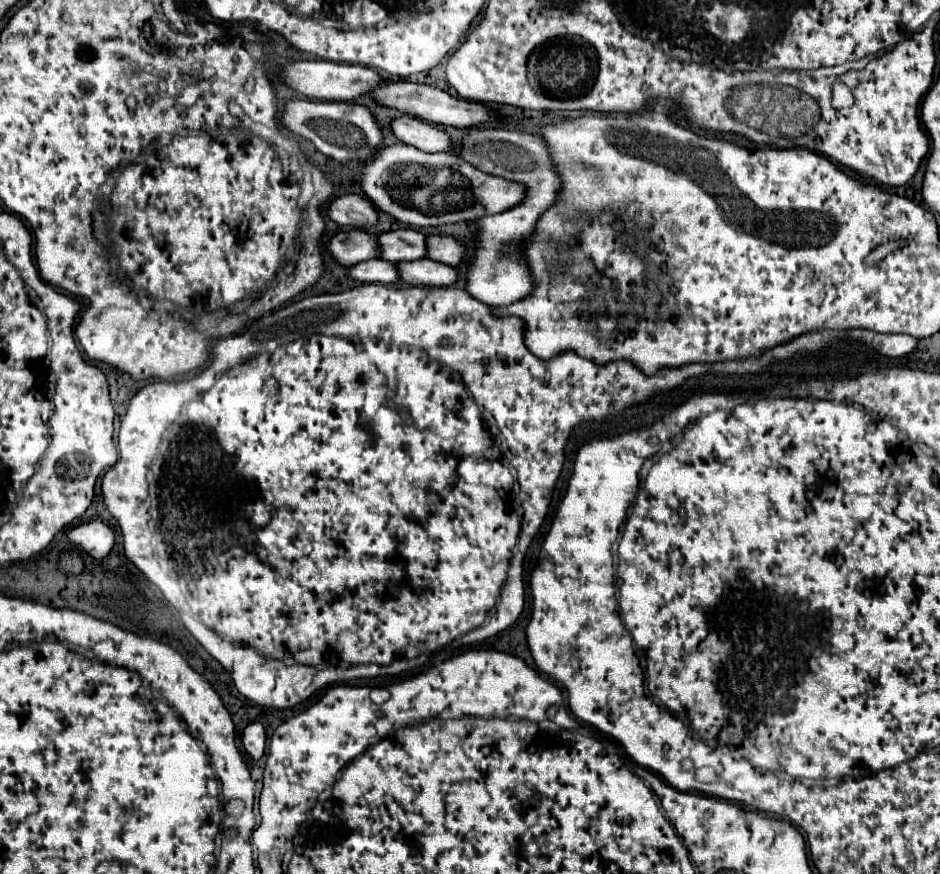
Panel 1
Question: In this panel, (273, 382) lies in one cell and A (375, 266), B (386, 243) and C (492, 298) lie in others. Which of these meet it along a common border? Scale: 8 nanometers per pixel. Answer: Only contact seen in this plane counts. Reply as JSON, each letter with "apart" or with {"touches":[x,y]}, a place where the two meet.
{"A":{"touches":[380,283]},"B":"apart","C":{"touches":[479,300]}}

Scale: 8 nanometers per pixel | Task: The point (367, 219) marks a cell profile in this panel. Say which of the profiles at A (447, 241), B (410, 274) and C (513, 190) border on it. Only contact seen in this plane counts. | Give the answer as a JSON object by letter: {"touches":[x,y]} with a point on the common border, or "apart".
{"A":"apart","B":"apart","C":{"touches":[371,201]}}

